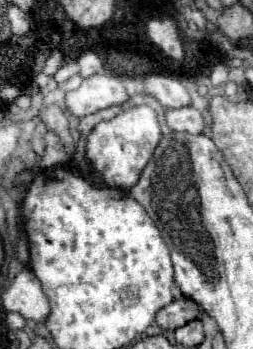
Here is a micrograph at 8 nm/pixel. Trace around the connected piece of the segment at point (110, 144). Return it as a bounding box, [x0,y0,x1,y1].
[87,104,161,190]

